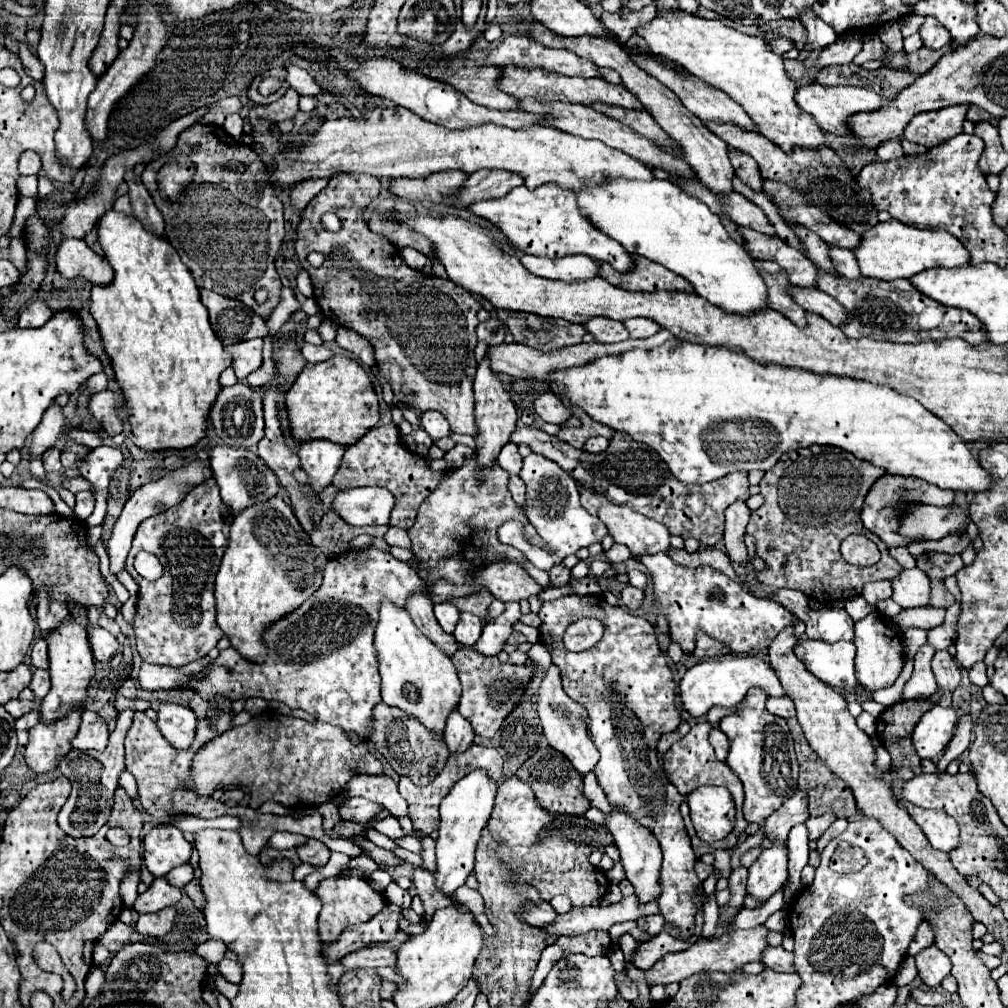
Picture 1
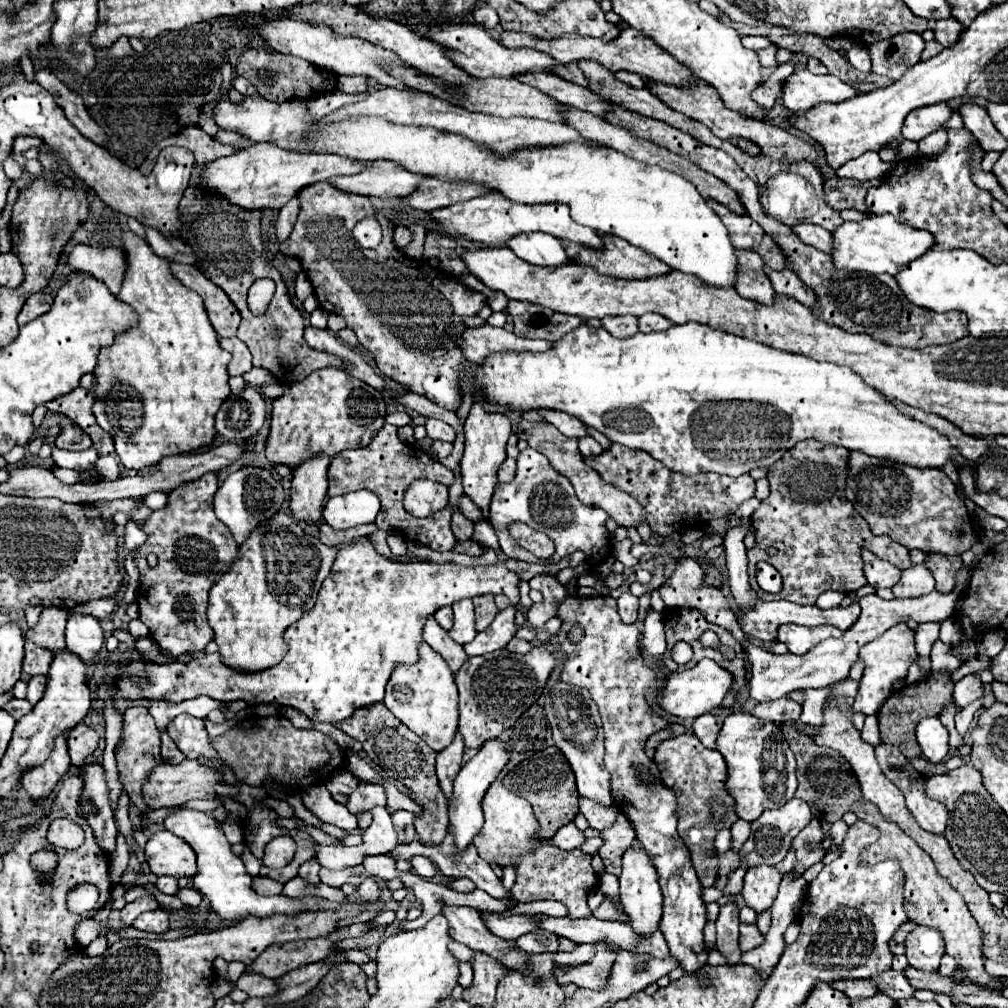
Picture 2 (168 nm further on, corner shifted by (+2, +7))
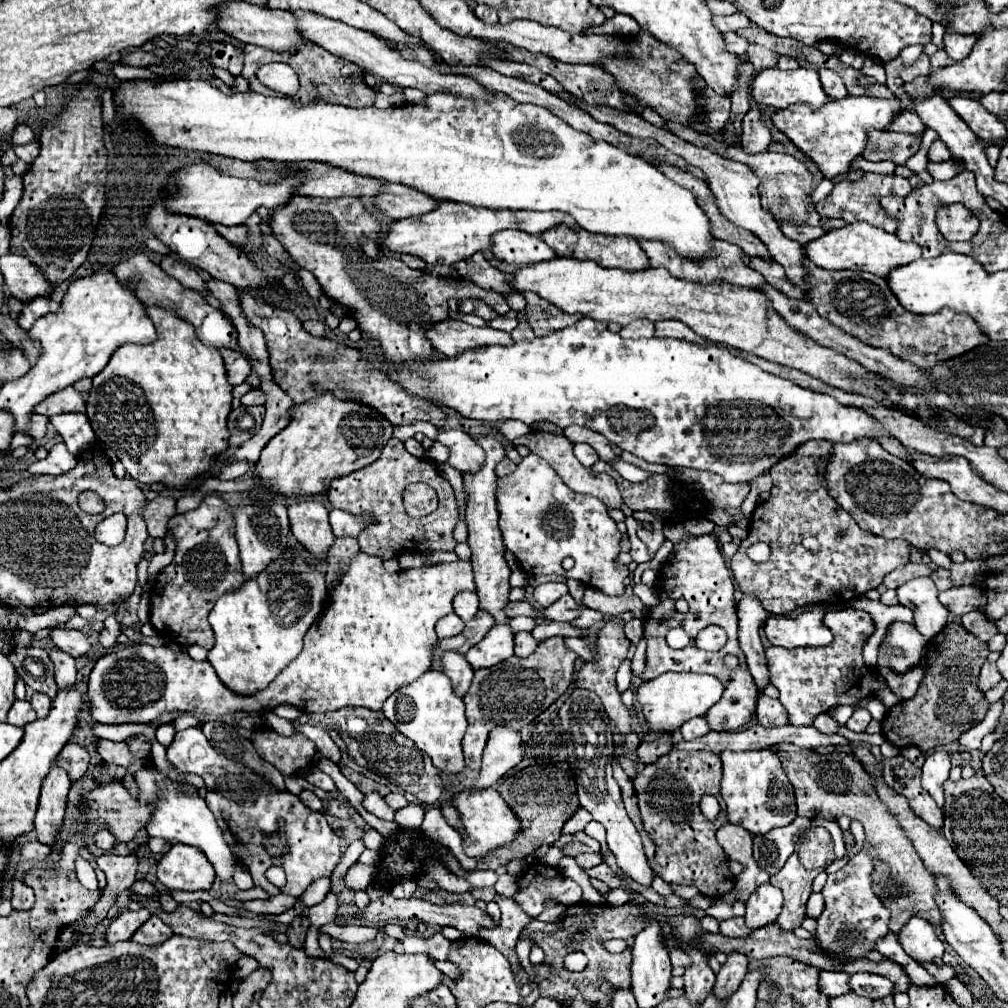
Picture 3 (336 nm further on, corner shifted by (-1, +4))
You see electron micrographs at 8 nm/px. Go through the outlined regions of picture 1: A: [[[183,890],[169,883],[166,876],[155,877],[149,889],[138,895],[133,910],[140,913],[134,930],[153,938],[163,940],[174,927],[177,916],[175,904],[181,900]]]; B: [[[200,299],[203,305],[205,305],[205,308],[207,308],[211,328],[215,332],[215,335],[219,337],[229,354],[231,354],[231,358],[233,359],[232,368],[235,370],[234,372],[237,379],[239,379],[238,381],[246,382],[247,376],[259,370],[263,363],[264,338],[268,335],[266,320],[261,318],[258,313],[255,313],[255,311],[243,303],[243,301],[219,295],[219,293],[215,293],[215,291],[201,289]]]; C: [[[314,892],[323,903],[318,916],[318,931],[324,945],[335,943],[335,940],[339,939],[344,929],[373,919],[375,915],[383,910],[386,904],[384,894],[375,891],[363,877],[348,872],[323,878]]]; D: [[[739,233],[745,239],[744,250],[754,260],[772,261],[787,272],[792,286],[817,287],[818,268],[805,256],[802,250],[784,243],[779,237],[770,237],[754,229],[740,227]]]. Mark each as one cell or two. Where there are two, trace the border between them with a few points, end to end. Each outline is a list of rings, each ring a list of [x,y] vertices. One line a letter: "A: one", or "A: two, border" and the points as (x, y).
A: two, border (174, 906), (164, 906), (154, 912), (140, 914)
B: two, border (263, 338), (252, 337), (235, 342), (226, 348)
C: one
D: one

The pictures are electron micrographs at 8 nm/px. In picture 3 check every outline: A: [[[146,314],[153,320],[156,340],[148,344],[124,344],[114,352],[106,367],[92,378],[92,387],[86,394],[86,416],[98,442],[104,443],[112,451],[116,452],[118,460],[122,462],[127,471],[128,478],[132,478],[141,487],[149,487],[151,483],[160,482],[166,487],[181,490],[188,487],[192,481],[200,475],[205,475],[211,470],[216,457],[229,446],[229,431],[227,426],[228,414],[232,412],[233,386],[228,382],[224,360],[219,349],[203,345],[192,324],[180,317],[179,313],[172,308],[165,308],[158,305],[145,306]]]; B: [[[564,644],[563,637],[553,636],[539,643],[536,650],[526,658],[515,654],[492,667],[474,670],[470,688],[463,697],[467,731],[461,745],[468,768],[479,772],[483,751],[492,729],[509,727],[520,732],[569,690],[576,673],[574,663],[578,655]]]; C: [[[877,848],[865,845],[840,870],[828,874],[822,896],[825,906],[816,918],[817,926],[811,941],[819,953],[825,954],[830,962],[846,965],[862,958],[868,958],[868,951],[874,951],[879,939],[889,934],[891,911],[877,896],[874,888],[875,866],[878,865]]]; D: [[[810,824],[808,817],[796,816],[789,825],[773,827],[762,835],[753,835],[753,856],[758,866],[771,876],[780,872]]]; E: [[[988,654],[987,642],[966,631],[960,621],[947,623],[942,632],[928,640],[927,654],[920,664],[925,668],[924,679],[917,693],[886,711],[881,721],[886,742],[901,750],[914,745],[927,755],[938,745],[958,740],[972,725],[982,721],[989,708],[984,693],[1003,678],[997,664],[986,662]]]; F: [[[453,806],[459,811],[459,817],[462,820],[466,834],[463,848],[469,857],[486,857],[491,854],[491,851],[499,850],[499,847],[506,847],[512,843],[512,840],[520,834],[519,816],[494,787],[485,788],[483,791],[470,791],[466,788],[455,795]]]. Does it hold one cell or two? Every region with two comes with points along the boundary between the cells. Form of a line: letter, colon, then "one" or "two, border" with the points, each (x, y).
A: one
B: one
C: one
D: one
E: two, border (985, 661), (981, 665), (976, 681), (976, 687), (983, 694)
F: one

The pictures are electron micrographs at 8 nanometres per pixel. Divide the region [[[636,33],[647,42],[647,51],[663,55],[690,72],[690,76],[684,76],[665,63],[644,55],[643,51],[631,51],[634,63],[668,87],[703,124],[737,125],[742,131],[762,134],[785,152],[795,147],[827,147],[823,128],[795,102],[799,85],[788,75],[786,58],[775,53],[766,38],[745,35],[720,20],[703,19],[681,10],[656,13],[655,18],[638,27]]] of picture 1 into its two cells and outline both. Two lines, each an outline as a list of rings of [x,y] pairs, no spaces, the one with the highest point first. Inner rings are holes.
[[[681,10],[656,13],[655,18],[652,18],[650,23],[638,27],[636,33],[647,42],[647,51],[675,61],[694,77],[719,89],[719,91],[724,91],[728,97],[731,97],[746,111],[751,120],[759,127],[761,134],[775,146],[781,147],[783,151],[790,152],[795,147],[803,149],[827,147],[827,143],[825,143],[827,137],[825,137],[823,128],[816,123],[811,115],[802,111],[795,102],[799,85],[793,81],[792,76],[788,75],[786,58],[784,55],[775,53],[766,38],[745,35],[741,31],[727,27],[720,20],[703,19],[697,14]]]
[[[631,51],[631,56],[634,63],[637,63],[643,71],[655,77],[655,79],[659,80],[665,87],[668,87],[668,89],[679,98],[679,101],[683,103],[683,106],[688,109],[688,111],[691,111],[693,115],[699,117],[703,124],[705,122],[731,123],[732,125],[740,127],[742,131],[761,134],[759,127],[751,120],[751,117],[747,115],[746,111],[742,109],[736,101],[731,99],[731,97],[728,97],[724,91],[719,91],[719,89],[701,81],[701,79],[694,77],[692,74],[690,74],[690,76],[684,76],[684,74],[668,67],[665,63],[644,55],[643,51],[639,53]]]

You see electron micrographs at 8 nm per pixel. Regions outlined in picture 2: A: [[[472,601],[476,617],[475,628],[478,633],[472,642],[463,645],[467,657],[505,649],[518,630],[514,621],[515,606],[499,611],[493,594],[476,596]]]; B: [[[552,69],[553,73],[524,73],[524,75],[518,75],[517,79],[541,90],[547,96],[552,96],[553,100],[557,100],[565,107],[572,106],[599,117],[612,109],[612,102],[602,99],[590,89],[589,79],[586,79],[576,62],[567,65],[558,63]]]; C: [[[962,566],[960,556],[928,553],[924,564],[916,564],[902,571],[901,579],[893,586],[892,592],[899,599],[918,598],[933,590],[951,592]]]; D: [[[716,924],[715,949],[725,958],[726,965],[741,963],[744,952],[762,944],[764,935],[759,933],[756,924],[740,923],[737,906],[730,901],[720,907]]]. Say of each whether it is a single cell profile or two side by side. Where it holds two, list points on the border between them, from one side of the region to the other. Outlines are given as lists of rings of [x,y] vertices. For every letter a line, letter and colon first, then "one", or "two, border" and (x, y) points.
A: two, border (500, 611), (484, 629), (478, 632)
B: two, border (553, 73), (571, 82), (589, 89)
C: two, border (923, 565), (934, 577), (936, 589)
D: two, border (740, 923), (737, 940), (738, 946), (743, 952)

